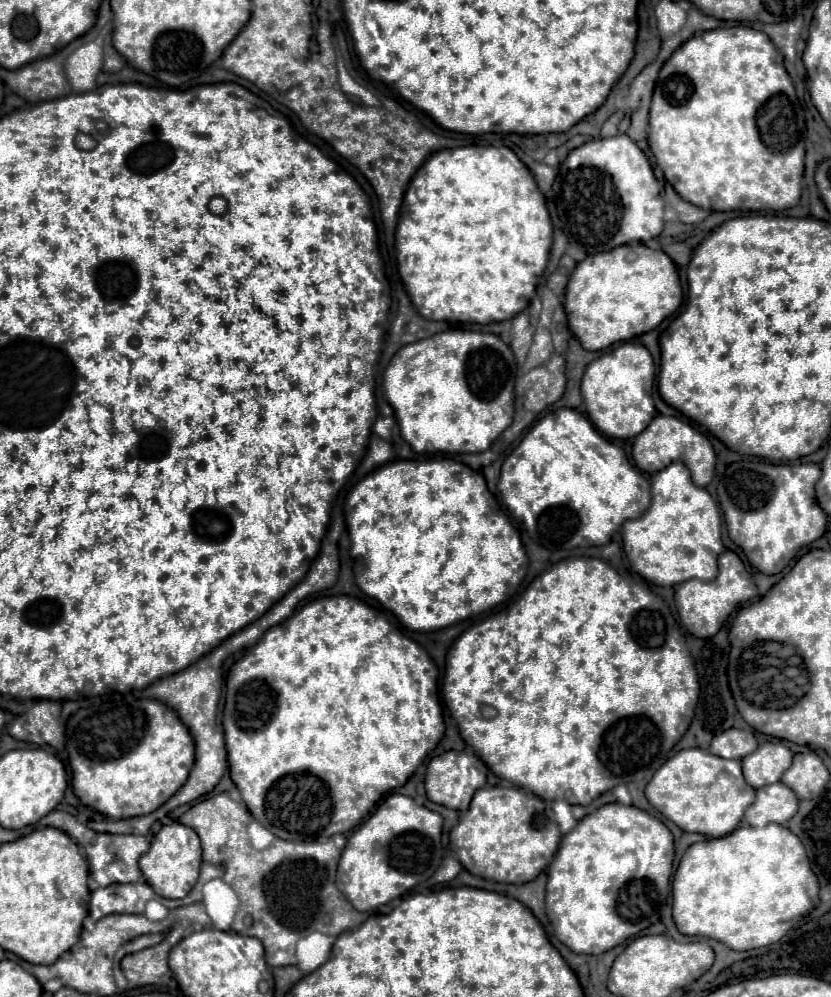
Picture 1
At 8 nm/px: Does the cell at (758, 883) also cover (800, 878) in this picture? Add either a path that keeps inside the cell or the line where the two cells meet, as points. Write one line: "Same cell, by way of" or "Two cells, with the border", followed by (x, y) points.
Same cell, by way of (779, 884)

